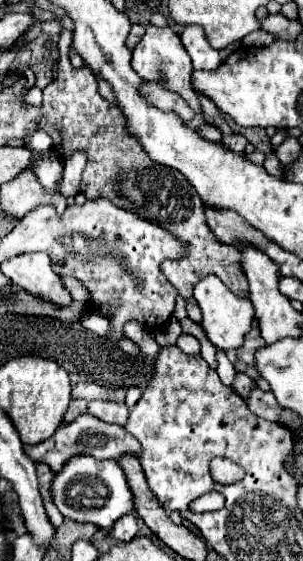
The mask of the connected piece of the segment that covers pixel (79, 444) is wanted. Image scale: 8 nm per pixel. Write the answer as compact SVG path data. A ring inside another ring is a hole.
M80 415L72 423L62 423L52 437L48 437L46 441L42 441L38 445L30 445L24 449L30 459L48 463L52 471L60 471L60 467L68 461L68 457L74 457L80 453L88 453L96 459L120 459L126 453L140 455L140 443L132 435L128 435L124 427L104 423L104 421L90 417L90 415Z

